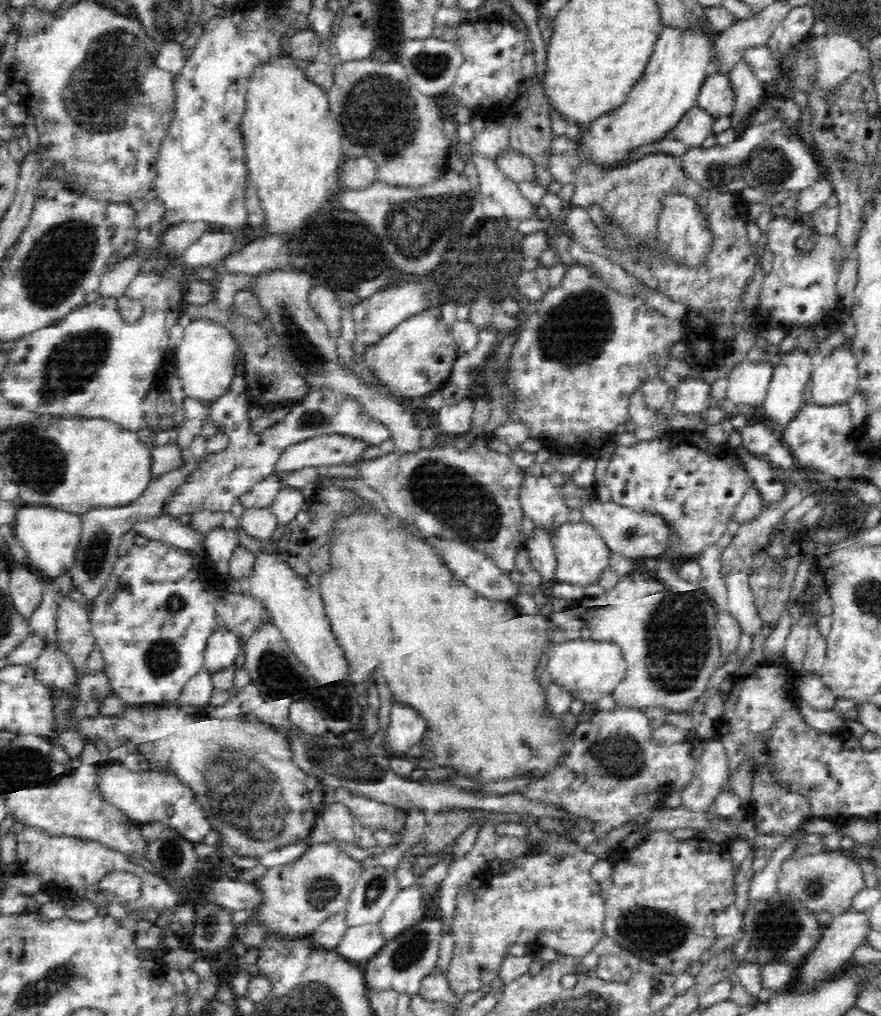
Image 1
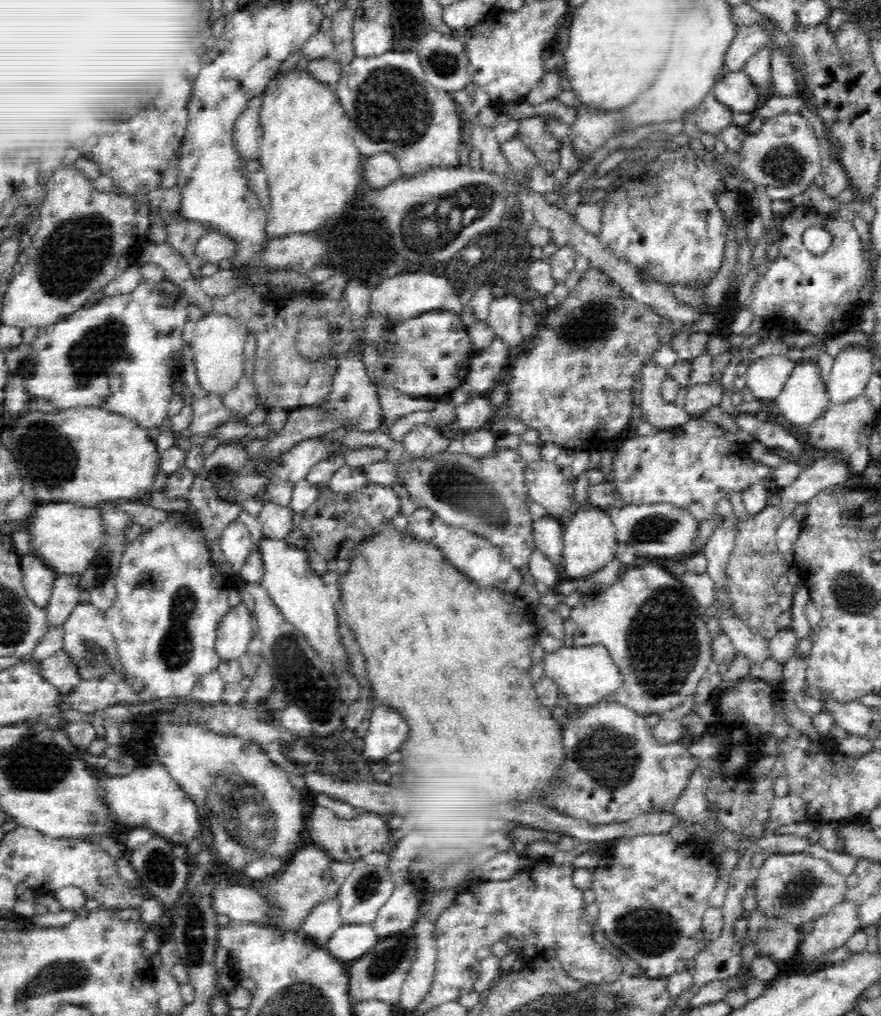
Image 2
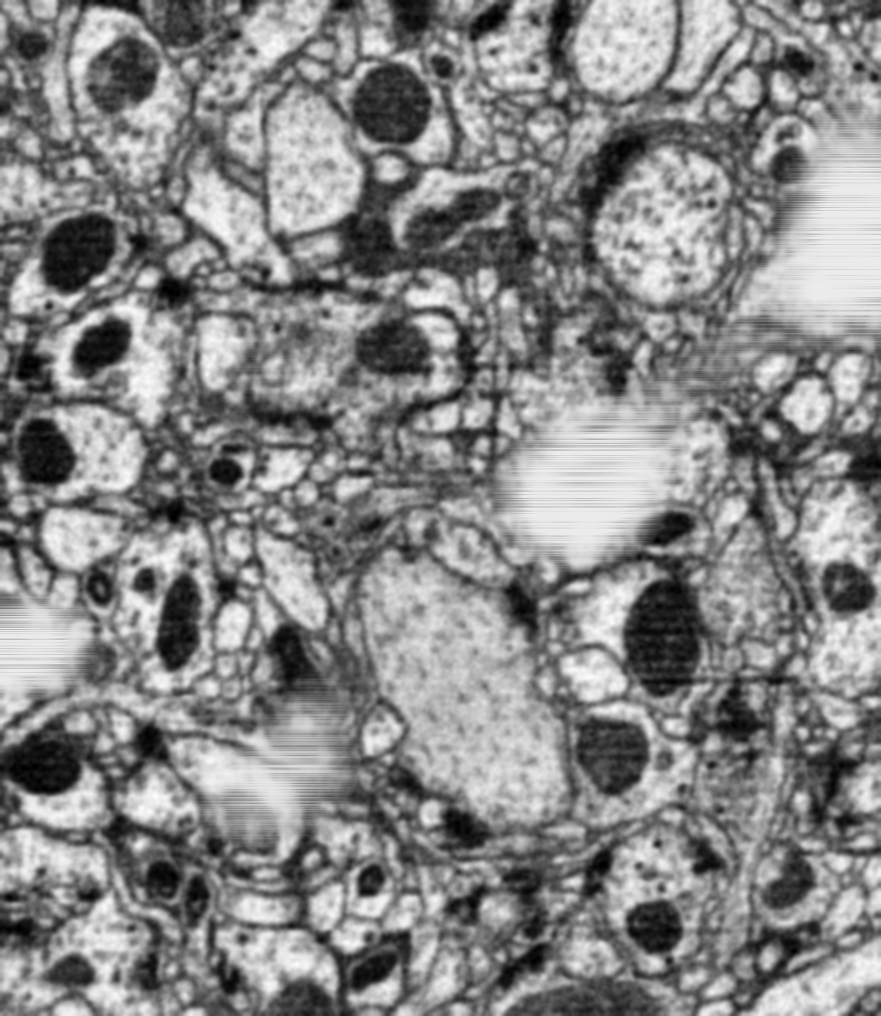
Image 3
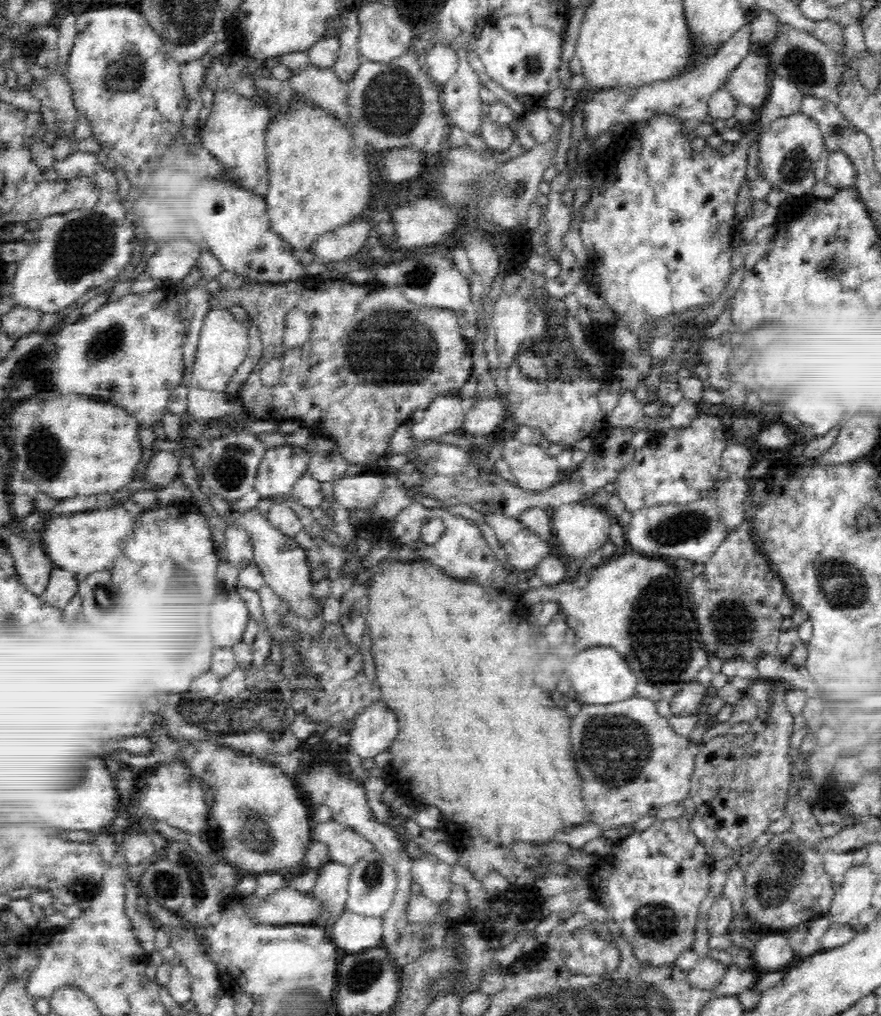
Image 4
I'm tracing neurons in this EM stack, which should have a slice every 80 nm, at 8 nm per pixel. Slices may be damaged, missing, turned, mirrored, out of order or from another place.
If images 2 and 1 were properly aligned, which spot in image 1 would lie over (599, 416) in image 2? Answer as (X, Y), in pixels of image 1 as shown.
(586, 420)

